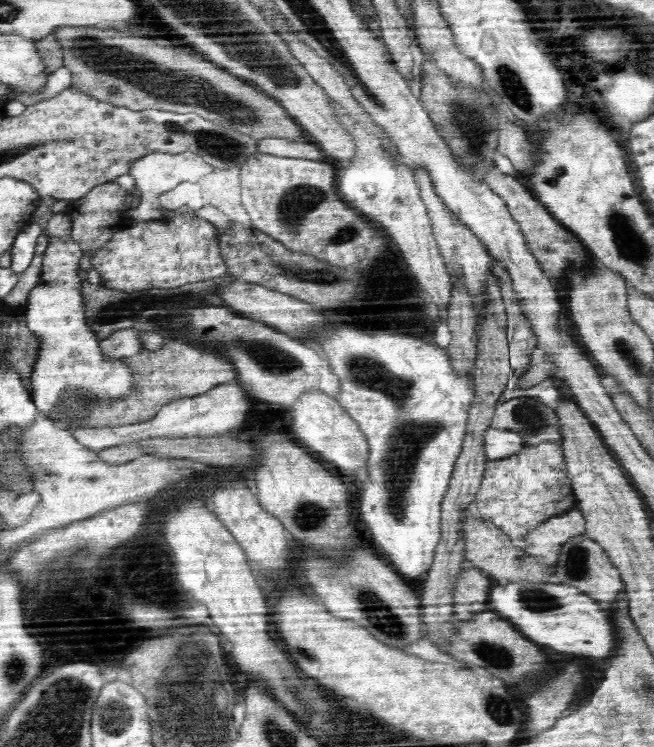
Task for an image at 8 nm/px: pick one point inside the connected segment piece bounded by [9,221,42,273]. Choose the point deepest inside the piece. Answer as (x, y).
(24, 244)

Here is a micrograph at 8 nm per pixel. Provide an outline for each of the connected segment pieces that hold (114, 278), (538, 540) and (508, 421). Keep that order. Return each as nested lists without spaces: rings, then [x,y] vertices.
[[[187,214],[174,218],[170,224],[152,221],[128,221],[108,242],[90,255],[90,262],[100,275],[104,288],[132,292],[156,286],[176,288],[188,282],[201,282],[222,277],[227,270],[221,257],[213,226],[208,220]]]
[[[578,506],[545,520],[527,534],[521,545],[530,556],[539,558],[544,564],[555,565],[561,546],[576,535],[585,534],[584,515]]]
[[[524,396],[498,403],[491,426],[521,434],[529,446],[544,442],[561,445],[563,440],[556,413],[538,397]]]

